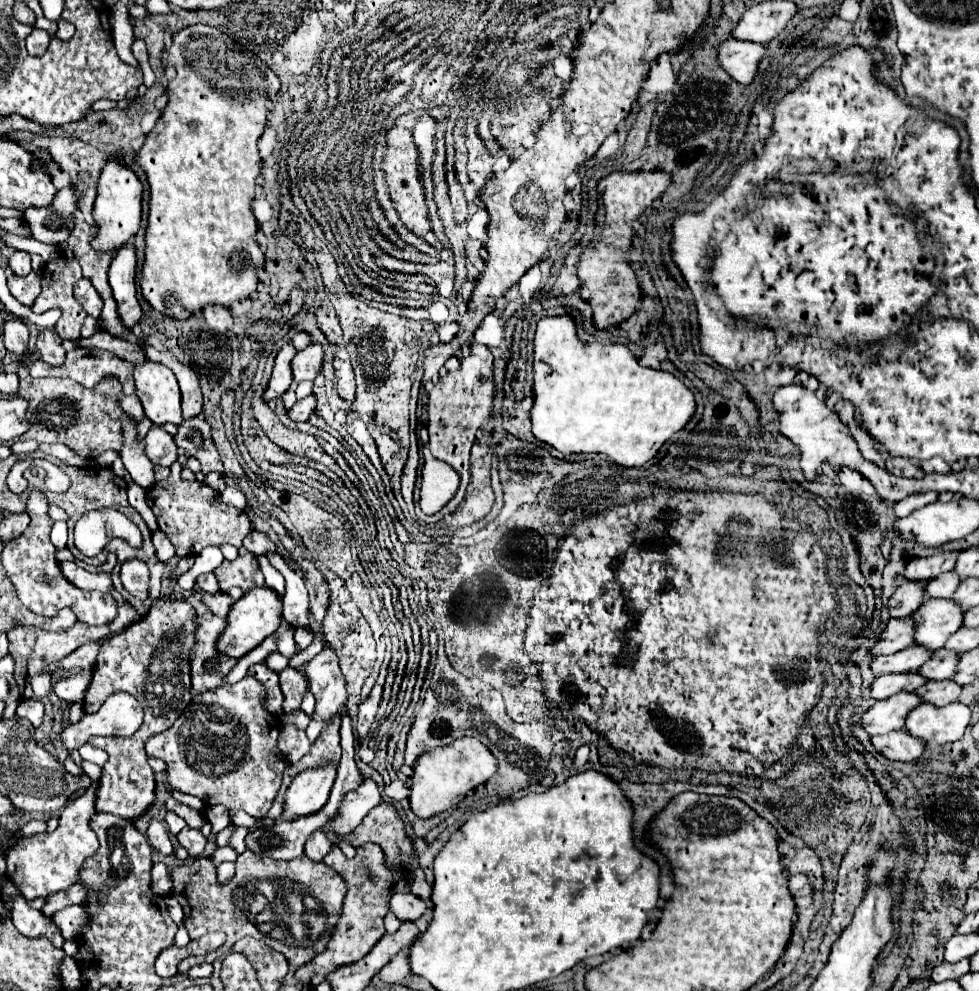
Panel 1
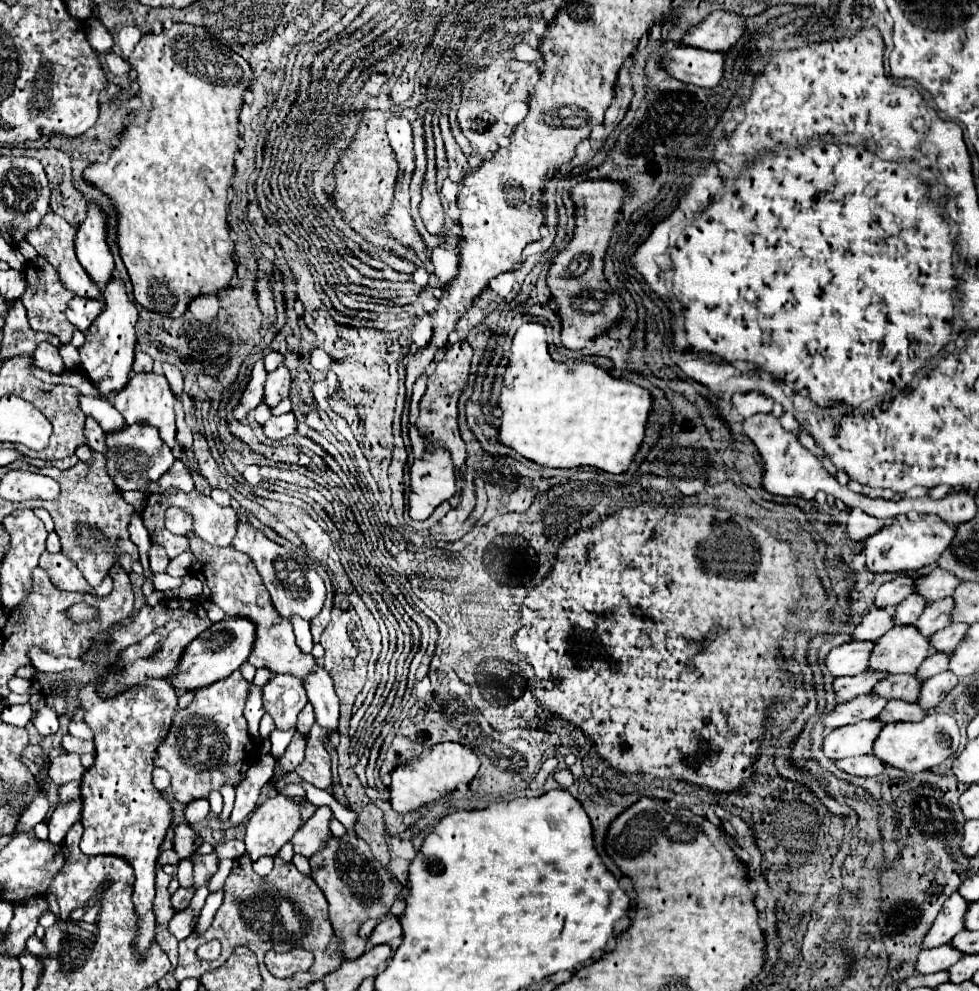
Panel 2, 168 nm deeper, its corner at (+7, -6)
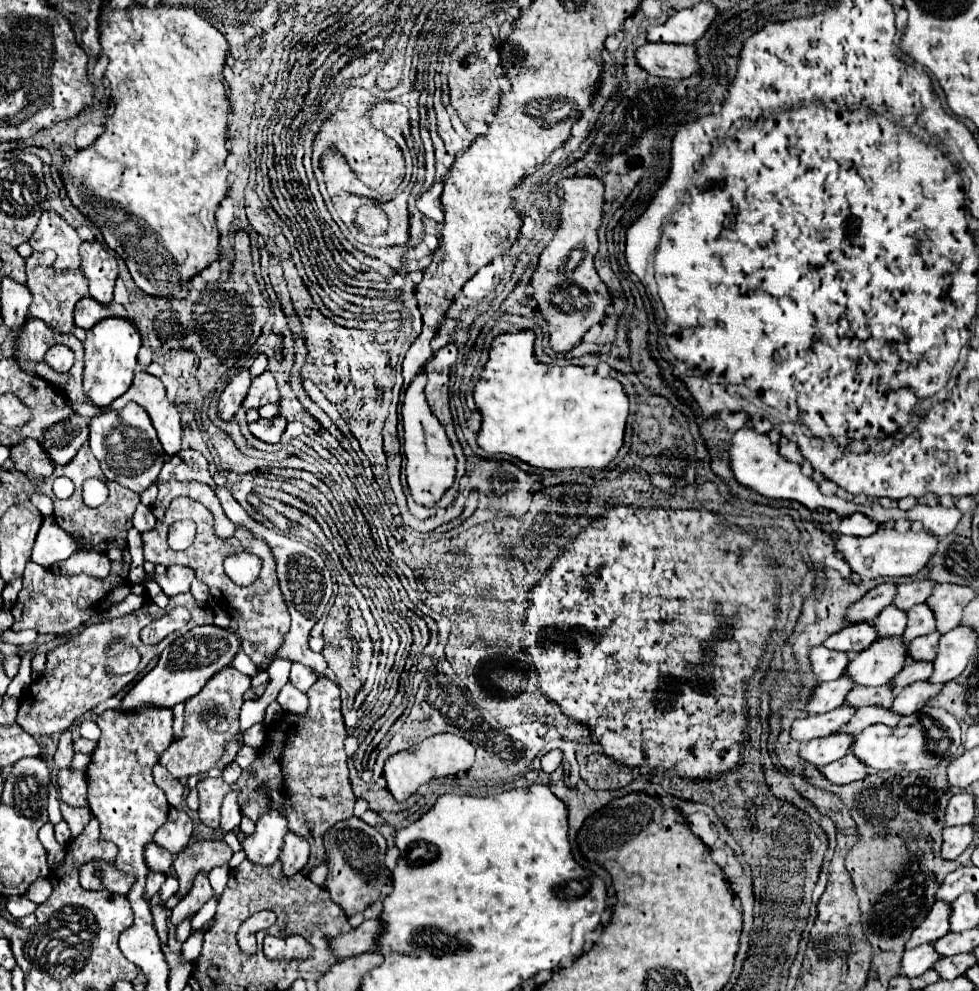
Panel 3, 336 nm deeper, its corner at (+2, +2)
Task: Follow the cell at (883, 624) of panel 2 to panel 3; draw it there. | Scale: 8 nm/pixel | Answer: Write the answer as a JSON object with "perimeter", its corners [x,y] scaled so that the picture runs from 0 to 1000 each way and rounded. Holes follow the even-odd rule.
{"perimeter":[[[872,628],[866,630],[862,636],[850,640],[842,648],[842,652],[862,658],[878,658],[885,652],[889,652],[889,648],[893,648],[895,644],[897,644],[897,636],[889,628]]]}

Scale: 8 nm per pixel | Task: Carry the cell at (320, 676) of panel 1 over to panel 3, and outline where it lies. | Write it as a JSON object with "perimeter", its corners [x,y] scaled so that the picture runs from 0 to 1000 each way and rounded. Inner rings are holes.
{"perimeter":[[[178,503],[174,513],[170,515],[170,521],[165,525],[161,525],[157,535],[147,537],[145,545],[147,545],[147,563],[149,563],[149,567],[168,569],[168,571],[184,569],[184,571],[198,573],[200,583],[206,585],[215,593],[219,605],[237,624],[235,634],[247,644],[247,656],[257,664],[259,670],[270,670],[272,666],[276,666],[288,654],[290,644],[296,636],[296,620],[294,620],[290,603],[284,595],[280,563],[276,559],[276,553],[272,553],[272,547],[268,547],[266,543],[255,543],[255,539],[251,539],[251,535],[243,535],[243,533],[241,533],[237,543],[233,543],[233,545],[223,543],[219,539],[219,533],[217,533],[215,515],[210,515],[210,511],[206,511],[204,507],[200,507],[196,503]],[[180,525],[196,525],[200,529],[200,545],[188,557],[176,555],[170,547],[172,531]],[[245,557],[261,559],[268,565],[268,577],[266,577],[266,581],[261,583],[261,587],[257,591],[243,591],[229,577],[229,565],[233,561],[239,561],[239,559],[245,559]]]}

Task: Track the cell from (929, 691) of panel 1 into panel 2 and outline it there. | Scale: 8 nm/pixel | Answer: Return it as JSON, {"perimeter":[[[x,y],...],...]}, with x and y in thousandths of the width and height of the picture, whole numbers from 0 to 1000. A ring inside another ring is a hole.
{"perimeter":[[[910,706],[910,708],[906,708],[904,716],[900,716],[900,720],[894,727],[900,729],[900,731],[908,731],[908,729],[937,729],[937,727],[943,727],[945,720],[947,720],[947,716],[939,714],[937,708]]]}

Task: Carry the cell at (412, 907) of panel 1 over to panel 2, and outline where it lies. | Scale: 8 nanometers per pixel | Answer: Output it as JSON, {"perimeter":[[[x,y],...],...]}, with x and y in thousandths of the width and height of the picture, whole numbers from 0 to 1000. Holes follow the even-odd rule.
{"perimeter":[[[399,924],[397,928],[387,930],[387,932],[383,934],[383,938],[381,938],[379,945],[377,945],[377,951],[379,951],[381,955],[385,955],[385,953],[393,953],[393,951],[397,951],[397,949],[401,949],[401,947],[408,947],[408,945],[410,945],[410,932],[408,932],[406,924]]]}

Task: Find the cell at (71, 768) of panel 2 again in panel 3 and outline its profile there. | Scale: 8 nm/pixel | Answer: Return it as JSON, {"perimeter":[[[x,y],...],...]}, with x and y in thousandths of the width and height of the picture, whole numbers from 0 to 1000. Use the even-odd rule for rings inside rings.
{"perimeter":[[[67,737],[61,741],[59,747],[59,757],[55,761],[55,771],[59,775],[72,775],[72,767],[76,765],[76,755],[74,755],[74,741]]]}

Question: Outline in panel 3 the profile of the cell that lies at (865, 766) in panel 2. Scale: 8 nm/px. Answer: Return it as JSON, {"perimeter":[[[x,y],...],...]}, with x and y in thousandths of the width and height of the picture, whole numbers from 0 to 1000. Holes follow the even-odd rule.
{"perimeter":[[[864,761],[862,765],[840,773],[838,779],[840,779],[850,791],[866,791],[866,789],[872,789],[872,787],[885,785],[887,775],[885,775],[885,771],[883,771],[876,763]]]}

